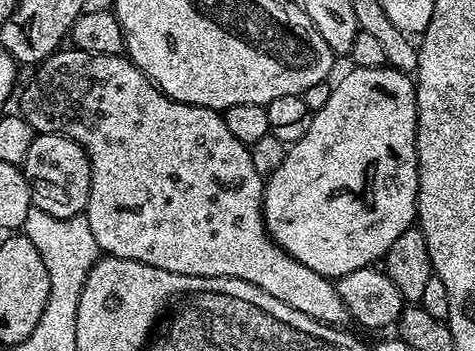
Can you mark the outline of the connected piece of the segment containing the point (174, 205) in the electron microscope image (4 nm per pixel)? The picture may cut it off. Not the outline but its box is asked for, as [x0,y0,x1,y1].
[20,48,351,327]

